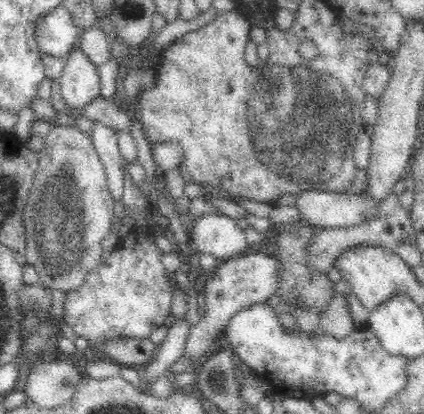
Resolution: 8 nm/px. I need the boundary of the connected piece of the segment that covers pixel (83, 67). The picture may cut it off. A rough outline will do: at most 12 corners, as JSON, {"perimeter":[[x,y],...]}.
{"perimeter":[[75,47],[57,79],[70,121],[101,96],[97,65]]}

